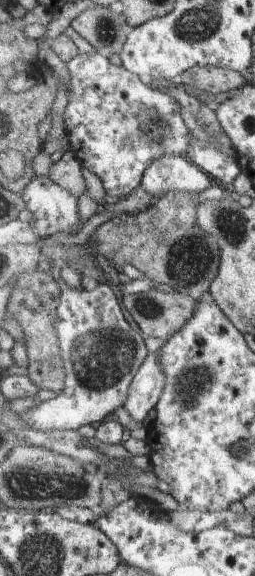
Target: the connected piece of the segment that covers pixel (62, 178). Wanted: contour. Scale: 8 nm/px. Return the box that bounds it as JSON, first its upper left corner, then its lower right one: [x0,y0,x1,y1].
[48,151,87,197]

